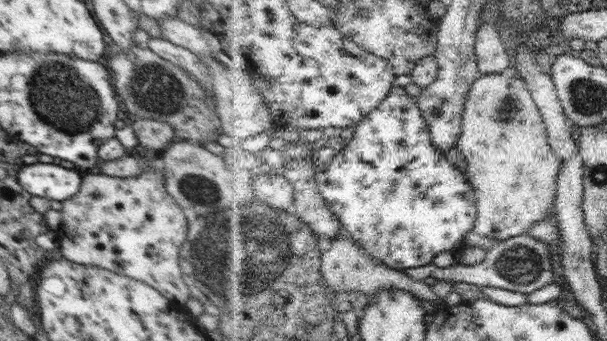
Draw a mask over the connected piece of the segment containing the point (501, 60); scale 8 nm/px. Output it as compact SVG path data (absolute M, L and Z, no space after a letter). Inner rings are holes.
M488 18L487 22L481 26L476 49L480 69L484 74L499 74L512 65L505 40L501 38L501 32L497 30L493 18ZM491 20L493 20L493 24L491 24Z

